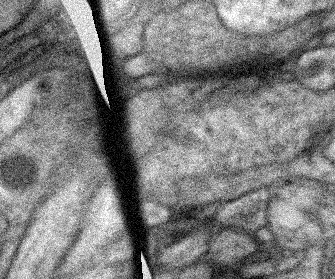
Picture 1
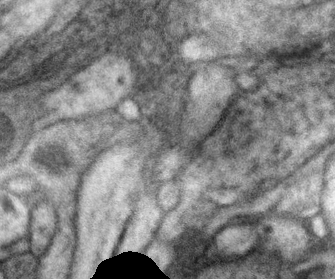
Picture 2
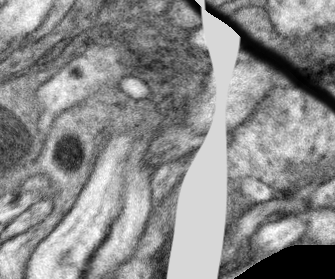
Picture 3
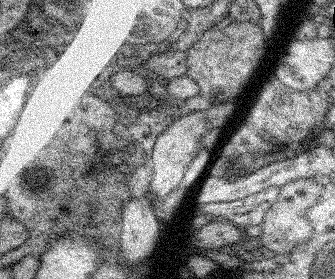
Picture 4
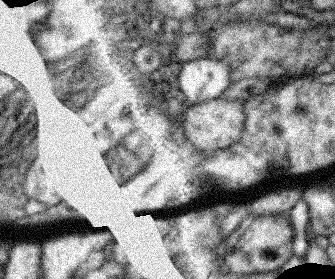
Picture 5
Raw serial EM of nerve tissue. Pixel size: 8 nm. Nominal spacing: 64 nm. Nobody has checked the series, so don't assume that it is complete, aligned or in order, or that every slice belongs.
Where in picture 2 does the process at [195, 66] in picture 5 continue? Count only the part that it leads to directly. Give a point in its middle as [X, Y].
[193, 50]

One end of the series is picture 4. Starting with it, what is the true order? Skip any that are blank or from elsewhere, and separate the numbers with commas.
4, 1, 3, 2, 5

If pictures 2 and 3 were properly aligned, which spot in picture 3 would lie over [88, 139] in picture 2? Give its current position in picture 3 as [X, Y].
[95, 124]

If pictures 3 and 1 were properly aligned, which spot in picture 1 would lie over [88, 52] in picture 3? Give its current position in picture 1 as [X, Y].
[66, 63]

